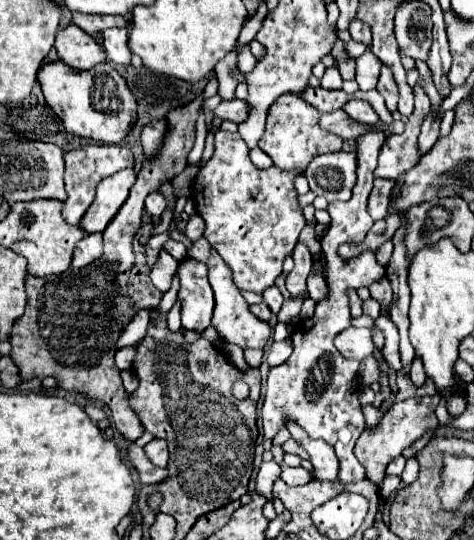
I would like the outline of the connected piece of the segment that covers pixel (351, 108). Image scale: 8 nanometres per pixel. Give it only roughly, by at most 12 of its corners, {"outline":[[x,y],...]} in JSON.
{"outline":[[352,99],[344,111],[360,123],[376,123],[378,115],[368,101]]}

